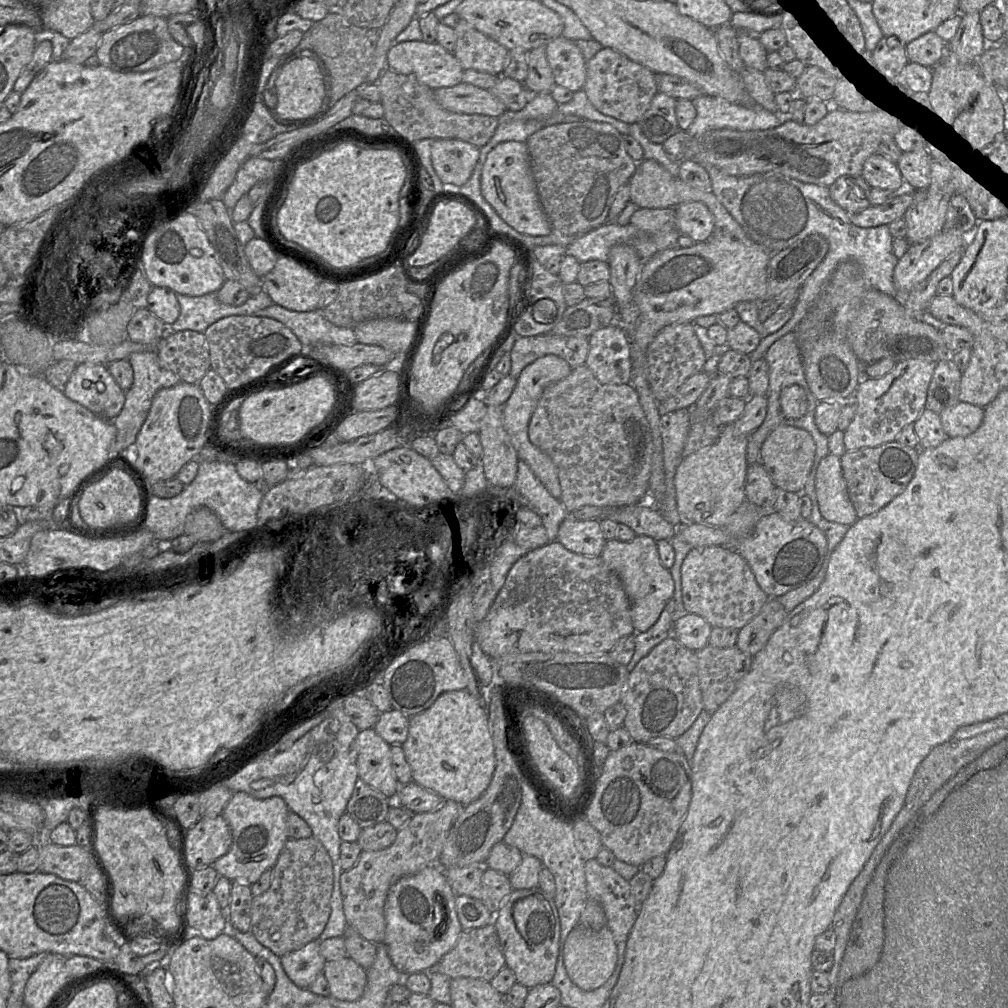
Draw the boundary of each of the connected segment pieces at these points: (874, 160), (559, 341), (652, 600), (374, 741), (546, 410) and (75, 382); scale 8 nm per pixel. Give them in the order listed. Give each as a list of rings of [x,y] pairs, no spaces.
[[[874,153],[865,161],[861,177],[871,188],[887,189],[894,192],[900,192],[906,188],[896,163],[878,153]]]
[[[551,333],[518,337],[510,351],[511,368],[509,374],[518,378],[527,365],[548,354],[564,358],[567,339],[567,337]]]
[[[636,535],[628,542],[611,539],[606,542],[601,557],[623,583],[631,605],[635,633],[647,631],[657,622],[667,602],[674,596],[674,580],[670,570],[661,563],[657,542],[646,535]]]
[[[370,728],[359,732],[357,750],[360,779],[387,798],[396,799],[401,785],[393,770],[391,745]]]
[[[585,364],[573,368],[566,378],[544,390],[530,418],[528,436],[557,466],[560,500],[567,513],[583,506],[618,508],[648,500],[654,447],[638,393],[630,383],[603,384]]]
[[[102,364],[77,365],[63,393],[108,421],[116,418],[125,403],[125,392],[109,373],[107,365]]]

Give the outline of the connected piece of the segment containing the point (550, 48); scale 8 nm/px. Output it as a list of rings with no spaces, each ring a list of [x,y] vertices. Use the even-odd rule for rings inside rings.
[[[560,35],[545,45],[545,53],[555,84],[572,92],[583,89],[586,60],[574,40]]]

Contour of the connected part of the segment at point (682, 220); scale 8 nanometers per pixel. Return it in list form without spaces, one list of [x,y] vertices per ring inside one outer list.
[[[701,201],[683,202],[674,207],[674,225],[681,234],[701,242],[713,232],[713,215]]]

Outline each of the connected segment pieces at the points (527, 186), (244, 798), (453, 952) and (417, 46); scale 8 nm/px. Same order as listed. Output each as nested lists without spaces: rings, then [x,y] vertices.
[[[504,141],[497,144],[486,157],[480,182],[483,197],[516,231],[530,236],[551,233],[552,227],[539,199],[525,142]]]
[[[246,792],[233,793],[221,814],[230,827],[232,844],[230,850],[210,866],[219,876],[224,876],[230,881],[248,885],[256,883],[266,870],[274,867],[289,839],[288,813],[288,805],[279,796],[256,799]]]
[[[493,924],[471,930],[463,930],[455,946],[433,966],[431,971],[438,971],[450,978],[475,978],[490,982],[506,966],[505,958],[497,930]]]
[[[406,41],[394,43],[386,57],[387,69],[398,74],[408,75],[432,90],[452,87],[462,82],[463,67],[454,54],[439,44],[428,44],[423,41]]]

